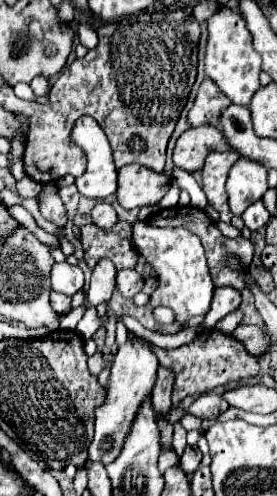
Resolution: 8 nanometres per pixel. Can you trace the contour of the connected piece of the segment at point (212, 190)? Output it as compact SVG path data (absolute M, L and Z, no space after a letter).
M211 151L205 159L203 165L203 191L207 195L207 201L219 211L221 219L227 225L233 225L237 229L243 229L243 219L235 217L229 207L227 207L227 197L225 197L225 179L231 169L231 165L239 159L235 151L229 153L217 153Z

